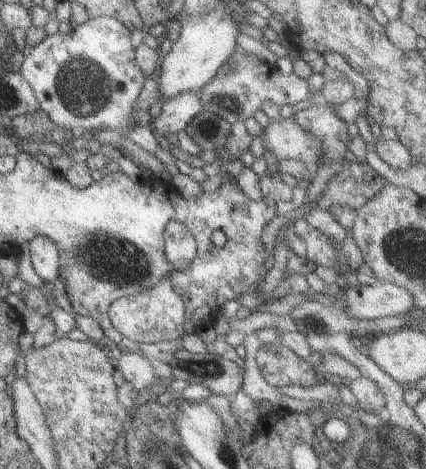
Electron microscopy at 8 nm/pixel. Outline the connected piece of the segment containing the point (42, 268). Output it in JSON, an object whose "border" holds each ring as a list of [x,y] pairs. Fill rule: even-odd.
{"border":[[[38,235],[29,241],[31,265],[37,276],[45,283],[53,283],[60,280],[60,253],[55,242],[44,235]]]}

